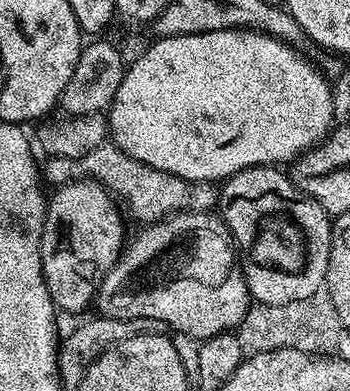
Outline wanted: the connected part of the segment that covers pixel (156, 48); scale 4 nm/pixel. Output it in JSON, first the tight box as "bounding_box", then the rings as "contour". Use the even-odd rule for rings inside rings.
{"bounding_box":[108,30,334,184],"contour":[[[213,30],[212,32],[204,32],[203,34],[189,34],[188,36],[172,36],[171,38],[160,38],[149,43],[147,50],[138,59],[131,61],[125,67],[124,73],[121,75],[121,82],[118,86],[118,91],[115,93],[114,98],[111,100],[108,107],[108,134],[112,139],[113,145],[119,146],[124,153],[132,156],[135,162],[142,162],[145,166],[151,166],[157,170],[163,170],[169,174],[180,176],[184,180],[188,180],[192,184],[218,184],[227,178],[231,178],[233,174],[239,174],[241,170],[247,170],[250,166],[274,166],[275,164],[282,164],[278,162],[286,162],[285,164],[293,163],[295,158],[302,157],[307,150],[314,149],[319,145],[327,134],[330,133],[334,122],[334,94],[330,91],[330,86],[327,75],[321,69],[318,70],[305,58],[302,54],[297,54],[295,47],[291,43],[283,42],[280,38],[273,38],[271,34],[261,34],[259,30]]]}

